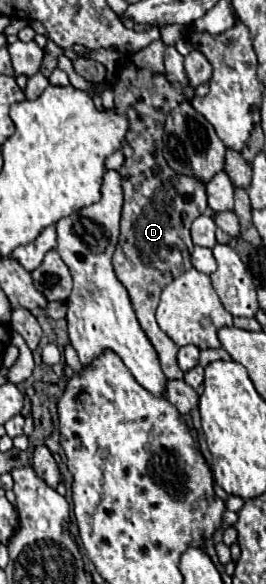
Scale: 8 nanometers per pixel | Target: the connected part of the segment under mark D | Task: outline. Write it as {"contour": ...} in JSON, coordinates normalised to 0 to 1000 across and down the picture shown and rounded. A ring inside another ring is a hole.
{"contour":[[[571,70],[549,84],[481,98],[466,122],[444,128],[429,152],[429,176],[436,187],[481,197],[489,224],[474,241],[504,255],[496,276],[466,279],[451,289],[459,324],[466,324],[466,358],[451,378],[451,406],[421,440],[421,457],[444,481],[474,491],[526,560],[541,563],[549,577],[564,580],[571,594],[594,604],[609,639],[632,649],[684,649],[692,639],[662,622],[669,591],[594,560],[586,553],[586,526],[609,495],[647,485],[684,464],[722,461],[714,450],[714,385],[722,378],[759,368],[774,356],[774,320],[699,300],[662,300],[609,269],[609,231],[617,231],[617,207],[624,197],[669,183],[692,166],[662,142],[639,142],[617,132],[617,98],[609,98],[617,74]]]}

